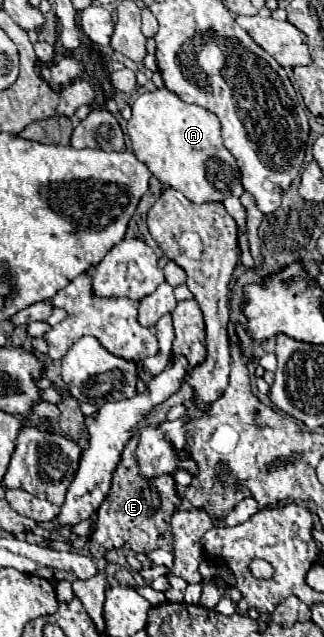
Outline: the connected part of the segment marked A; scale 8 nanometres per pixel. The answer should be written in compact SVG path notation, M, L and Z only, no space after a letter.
M166 87L138 95L132 103L128 135L134 155L146 163L152 175L184 193L192 203L224 201L230 195L240 197L244 193L236 159L222 143L218 117L198 105L184 103Z

